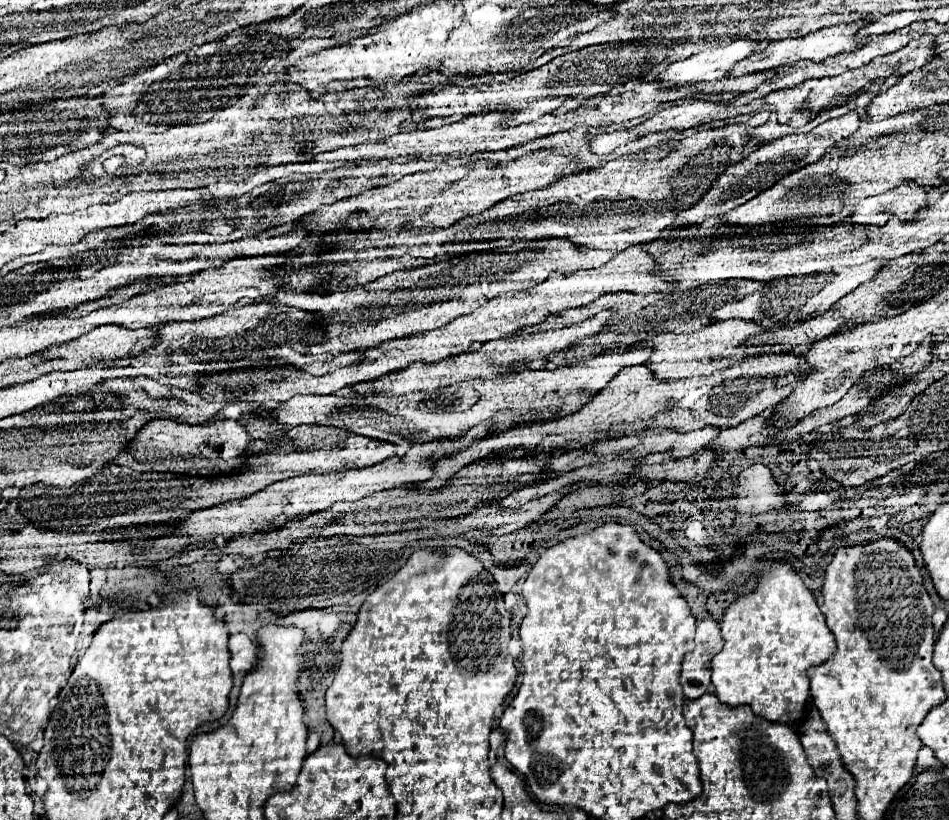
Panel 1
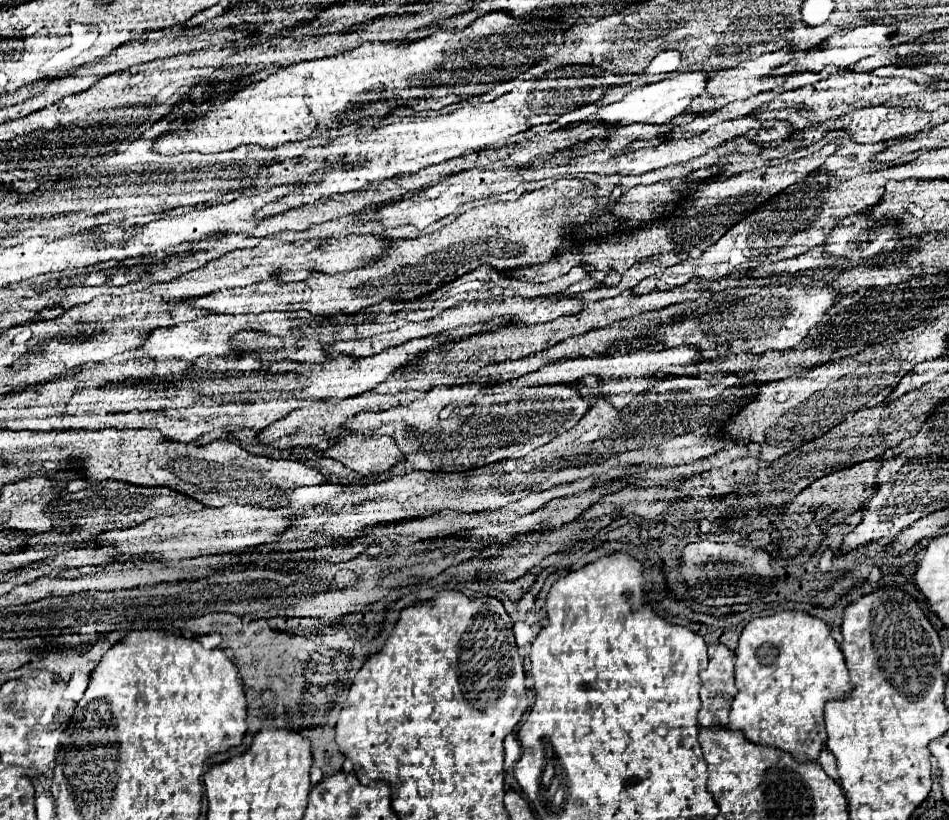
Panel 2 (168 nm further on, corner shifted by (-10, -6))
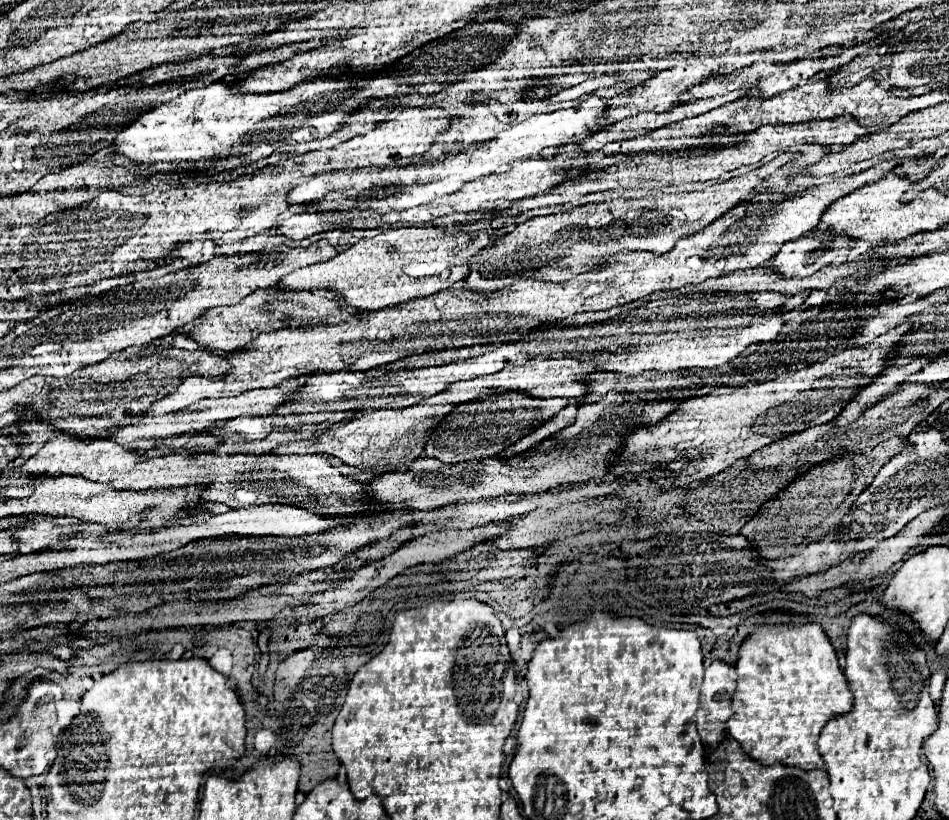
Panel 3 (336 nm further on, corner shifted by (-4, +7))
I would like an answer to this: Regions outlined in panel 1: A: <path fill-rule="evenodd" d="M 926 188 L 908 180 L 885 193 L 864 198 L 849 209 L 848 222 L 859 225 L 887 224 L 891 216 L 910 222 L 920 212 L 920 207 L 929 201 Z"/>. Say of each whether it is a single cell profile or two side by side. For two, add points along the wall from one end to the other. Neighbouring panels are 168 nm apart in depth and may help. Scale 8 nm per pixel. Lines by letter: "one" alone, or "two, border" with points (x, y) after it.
A: one

